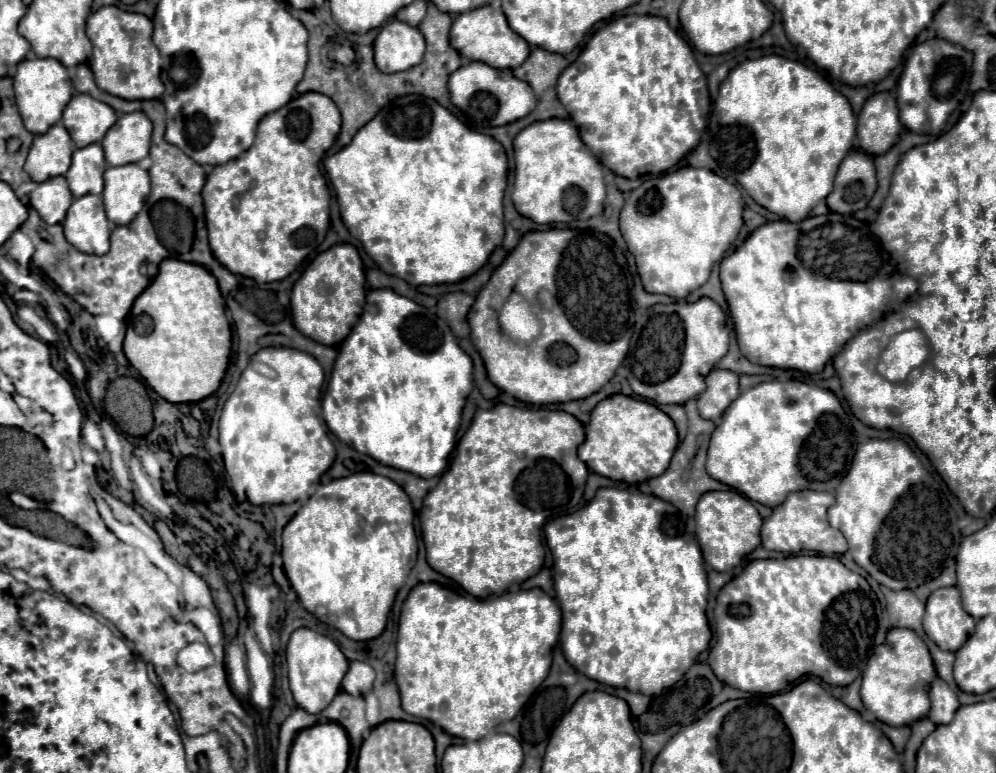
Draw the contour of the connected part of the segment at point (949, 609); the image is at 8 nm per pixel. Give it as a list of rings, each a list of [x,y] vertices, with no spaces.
[[[956,586],[934,590],[926,602],[924,632],[942,650],[956,652],[974,632],[976,620],[964,612]]]

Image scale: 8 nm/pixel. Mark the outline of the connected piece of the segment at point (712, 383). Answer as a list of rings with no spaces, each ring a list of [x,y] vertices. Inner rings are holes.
[[[714,368],[706,376],[706,390],[698,396],[698,412],[706,420],[718,420],[732,400],[740,394],[738,374],[722,368]]]

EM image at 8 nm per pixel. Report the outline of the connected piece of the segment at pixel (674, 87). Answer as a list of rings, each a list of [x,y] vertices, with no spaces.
[[[624,15],[619,18],[614,18],[605,23],[605,25],[593,34],[588,44],[584,46],[584,50],[580,52],[578,60],[572,62],[558,78],[558,98],[562,102],[562,106],[568,110],[572,122],[578,126],[581,140],[584,140],[584,145],[590,148],[590,152],[614,174],[624,176],[624,178],[638,178],[644,174],[660,175],[666,172],[668,168],[672,168],[674,164],[678,164],[690,150],[694,150],[700,142],[701,133],[707,127],[708,111],[711,110],[711,99],[708,88],[706,88],[706,76],[702,74],[692,48],[686,44],[686,40],[682,40],[676,30],[670,28],[670,24],[666,22],[666,18],[652,15]]]

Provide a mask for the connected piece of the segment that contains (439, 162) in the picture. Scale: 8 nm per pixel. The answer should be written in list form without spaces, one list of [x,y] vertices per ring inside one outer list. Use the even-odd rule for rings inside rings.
[[[426,96],[392,100],[392,104],[386,104],[356,132],[348,146],[324,160],[324,170],[336,190],[340,214],[350,234],[362,242],[378,268],[408,284],[446,284],[468,278],[502,244],[502,198],[508,172],[506,150],[492,136],[470,130],[436,100],[428,100]]]

